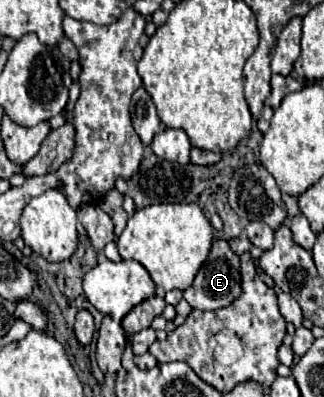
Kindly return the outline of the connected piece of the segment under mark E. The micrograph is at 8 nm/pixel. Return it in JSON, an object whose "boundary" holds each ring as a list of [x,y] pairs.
{"boundary":[[[216,238],[214,246],[208,254],[208,260],[202,264],[200,272],[194,278],[194,284],[184,292],[184,300],[198,310],[218,310],[228,306],[242,292],[240,288],[240,258],[230,250],[228,240]]]}

